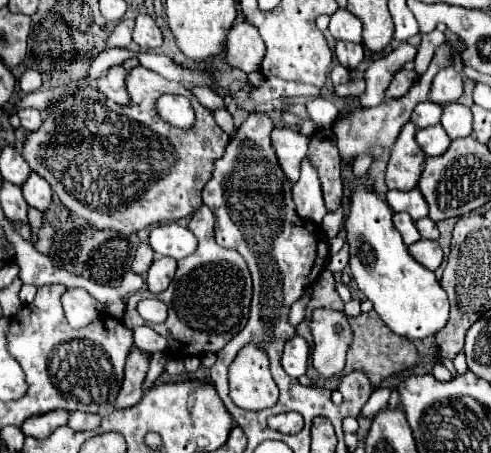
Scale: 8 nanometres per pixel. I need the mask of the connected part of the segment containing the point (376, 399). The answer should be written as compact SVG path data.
M378 386L372 394L370 394L370 398L368 398L368 402L362 406L362 412L360 412L360 416L362 418L368 418L368 420L372 420L372 416L382 408L382 406L386 406L388 404L388 398L390 398L390 388L384 388L384 386Z

